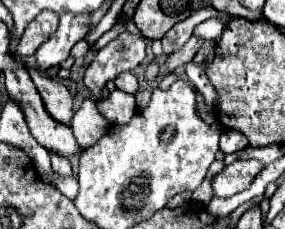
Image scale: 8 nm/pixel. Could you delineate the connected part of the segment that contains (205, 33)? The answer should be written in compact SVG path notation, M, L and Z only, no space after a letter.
M209 18L205 22L201 22L199 26L195 26L193 30L193 36L201 38L201 40L211 40L211 42L217 42L221 38L221 32L225 28L225 22L221 18Z

